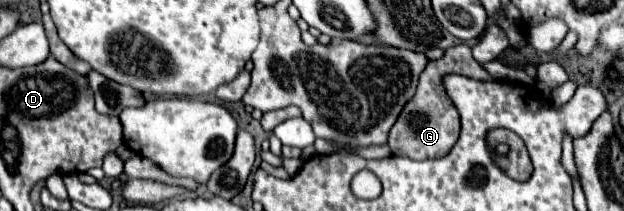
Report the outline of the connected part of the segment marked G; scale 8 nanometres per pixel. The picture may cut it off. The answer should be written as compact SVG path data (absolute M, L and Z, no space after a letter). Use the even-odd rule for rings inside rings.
M467 44L451 46L445 50L445 56L439 60L433 60L427 64L427 68L421 72L417 92L415 96L405 104L401 110L397 122L391 128L389 134L389 148L393 156L405 156L413 160L427 160L427 158L443 158L457 142L457 110L453 102L447 98L445 90L441 88L441 76L443 74L465 75L475 80L491 82L491 74L471 56L471 48Z

